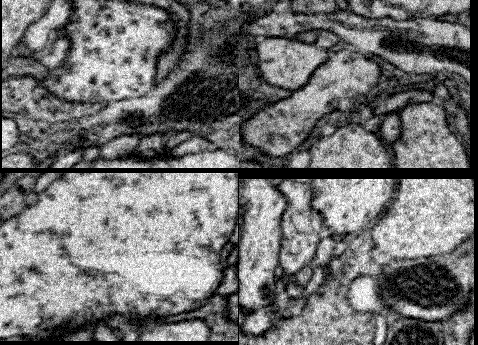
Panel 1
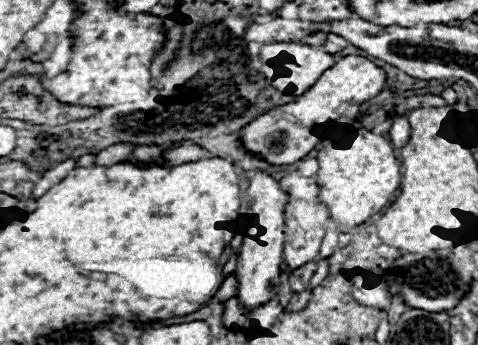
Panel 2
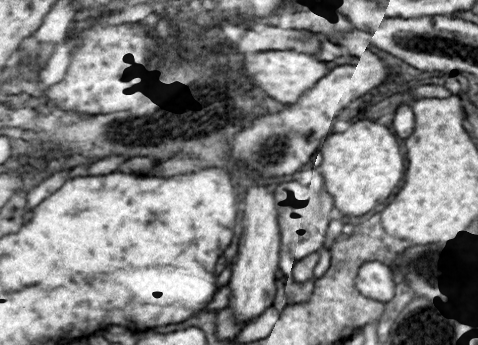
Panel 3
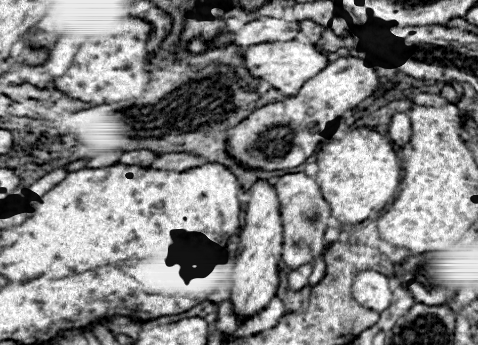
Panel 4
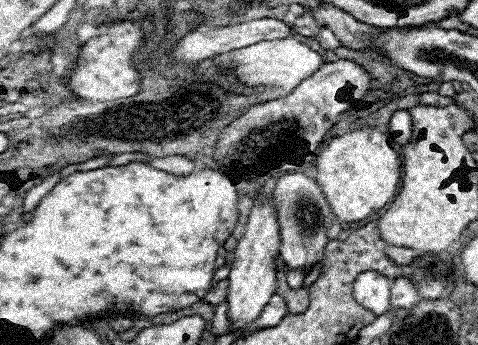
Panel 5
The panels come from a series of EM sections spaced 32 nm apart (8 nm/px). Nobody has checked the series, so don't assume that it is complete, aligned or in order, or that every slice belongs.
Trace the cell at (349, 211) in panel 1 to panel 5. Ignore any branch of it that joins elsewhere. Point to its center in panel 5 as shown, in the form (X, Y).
(358, 172)

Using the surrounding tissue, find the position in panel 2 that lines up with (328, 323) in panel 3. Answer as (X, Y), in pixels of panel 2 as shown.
(324, 332)

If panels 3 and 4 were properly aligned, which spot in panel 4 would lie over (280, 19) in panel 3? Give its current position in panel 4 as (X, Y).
(284, 10)

